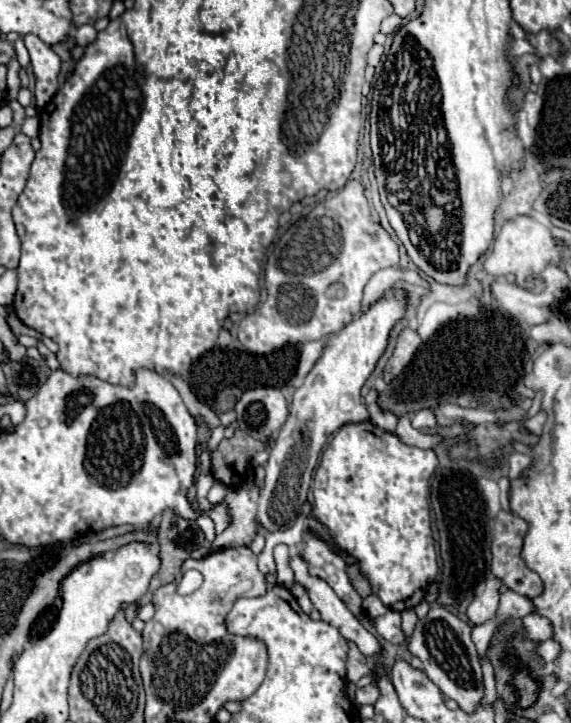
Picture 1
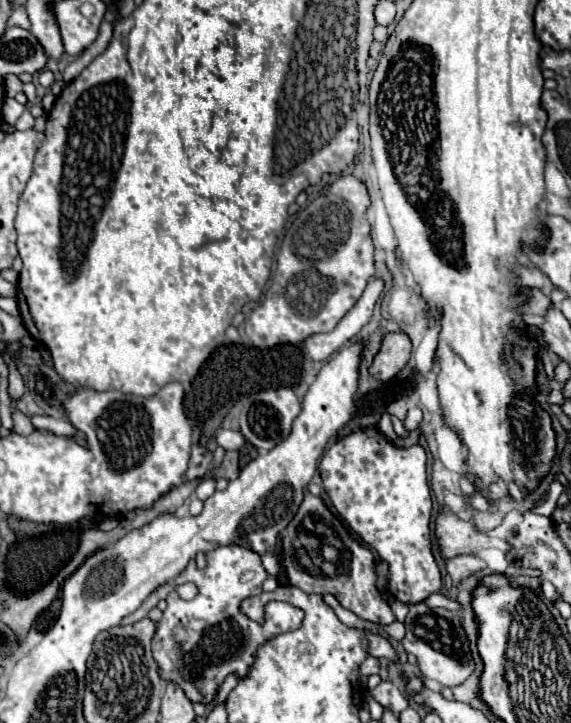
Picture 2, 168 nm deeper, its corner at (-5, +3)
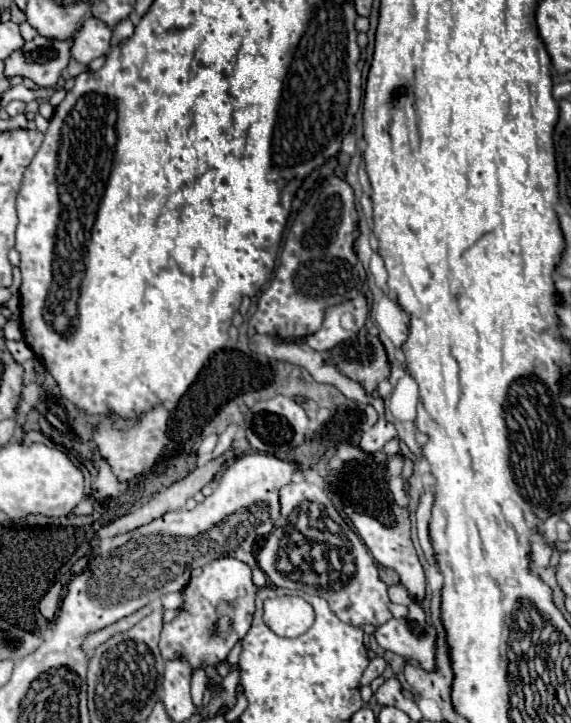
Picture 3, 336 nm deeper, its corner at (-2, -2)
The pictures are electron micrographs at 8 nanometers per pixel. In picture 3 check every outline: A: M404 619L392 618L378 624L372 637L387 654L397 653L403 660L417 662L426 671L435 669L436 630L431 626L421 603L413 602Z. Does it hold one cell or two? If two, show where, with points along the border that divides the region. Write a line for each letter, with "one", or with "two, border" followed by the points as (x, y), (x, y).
A: one

